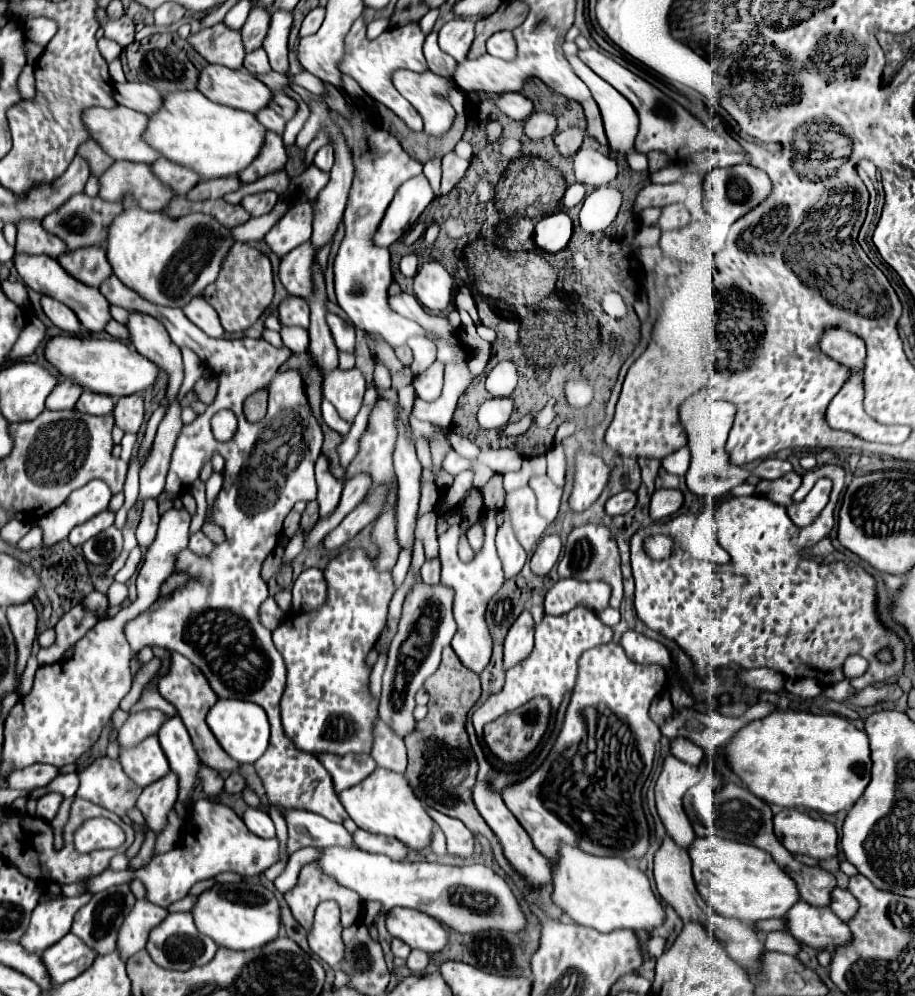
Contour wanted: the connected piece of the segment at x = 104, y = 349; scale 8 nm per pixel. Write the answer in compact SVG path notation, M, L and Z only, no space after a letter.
M55 337L45 349L47 361L59 369L61 375L77 381L87 391L111 395L115 399L127 395L141 395L151 389L159 377L159 367L139 355L131 345L115 339L77 339L77 337Z

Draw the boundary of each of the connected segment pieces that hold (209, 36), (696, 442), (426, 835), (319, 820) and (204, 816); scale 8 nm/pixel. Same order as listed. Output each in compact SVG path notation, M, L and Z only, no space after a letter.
M219 23L199 31L197 35L189 35L187 41L197 49L201 57L209 63L219 63L231 69L241 69L245 59L245 47L241 33L229 29L227 25Z
M695 393L681 405L681 423L685 427L689 449L691 449L691 467L685 475L687 489L695 495L717 499L729 493L735 485L743 483L749 473L729 461L725 451L725 441L733 423L733 407L727 401L709 401L703 393Z
M377 767L373 775L363 779L363 783L347 791L341 791L339 799L359 829L369 833L393 835L403 845L407 845L409 851L423 851L425 847L431 845L435 821L429 817L423 803L413 795L407 779L401 773Z
M287 809L287 855L295 853L301 847L355 847L351 835L343 829L343 825L333 823L317 813L301 811L301 809Z
M199 799L191 805L183 827L183 845L173 847L167 853L155 855L153 861L137 871L137 879L147 889L147 901L169 907L171 903L189 895L197 881L213 879L219 873L239 873L241 877L253 877L265 873L281 859L279 839L261 839L253 835L227 805L211 799Z

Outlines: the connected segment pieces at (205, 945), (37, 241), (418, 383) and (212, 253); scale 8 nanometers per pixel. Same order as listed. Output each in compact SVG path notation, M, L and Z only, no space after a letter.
M169 913L151 933L147 941L147 951L151 959L165 969L177 969L177 971L187 971L191 965L205 965L215 957L217 943L203 935L193 921L191 913Z
M19 219L17 223L17 251L25 251L31 255L51 255L59 257L67 251L67 245L57 237L45 231L39 219Z
M435 361L427 371L423 371L423 375L417 375L413 379L413 387L423 401L435 401L441 395L441 387L443 387L441 362Z
M131 193L125 195L121 205L123 211L109 225L105 249L113 273L127 287L151 303L183 307L217 279L227 251L235 245L229 227L223 227L219 221L211 219L211 215L203 213L173 219L163 211L147 211L139 207Z

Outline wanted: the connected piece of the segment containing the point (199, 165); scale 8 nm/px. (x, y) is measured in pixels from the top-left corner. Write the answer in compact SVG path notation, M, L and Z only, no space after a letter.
M193 89L167 93L163 107L151 115L143 137L169 161L197 171L203 179L215 179L237 175L249 167L259 157L265 135L267 129L259 123L259 119L255 119L253 113L215 103L203 97L201 91Z

